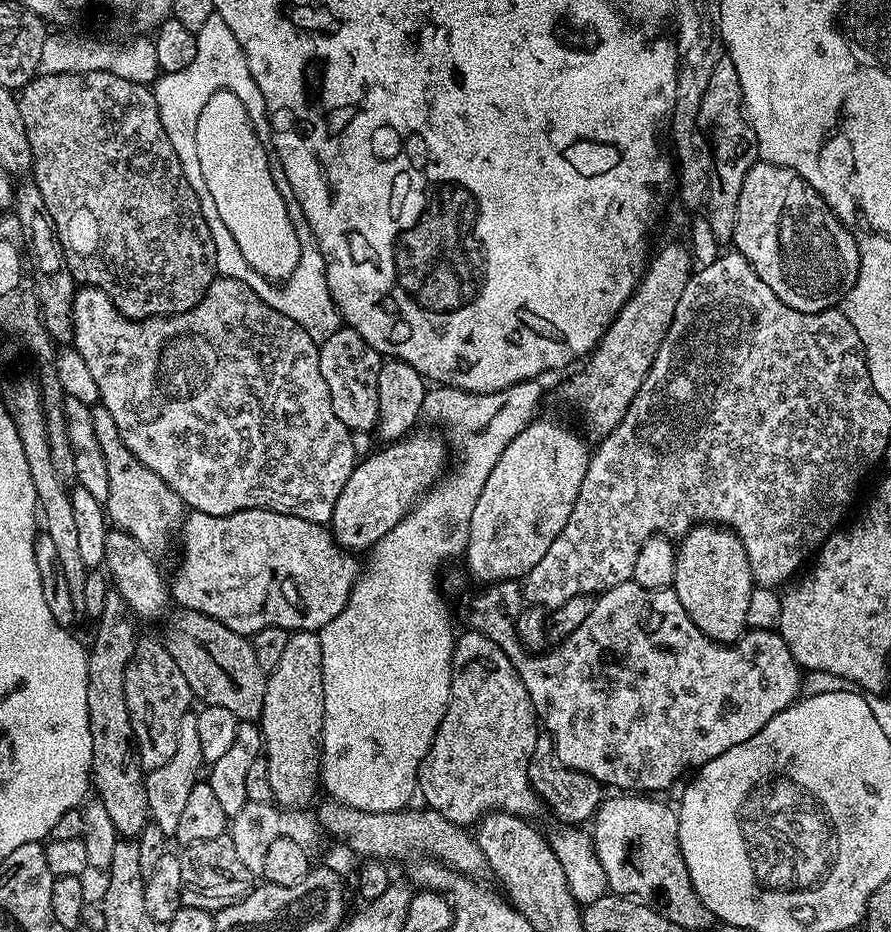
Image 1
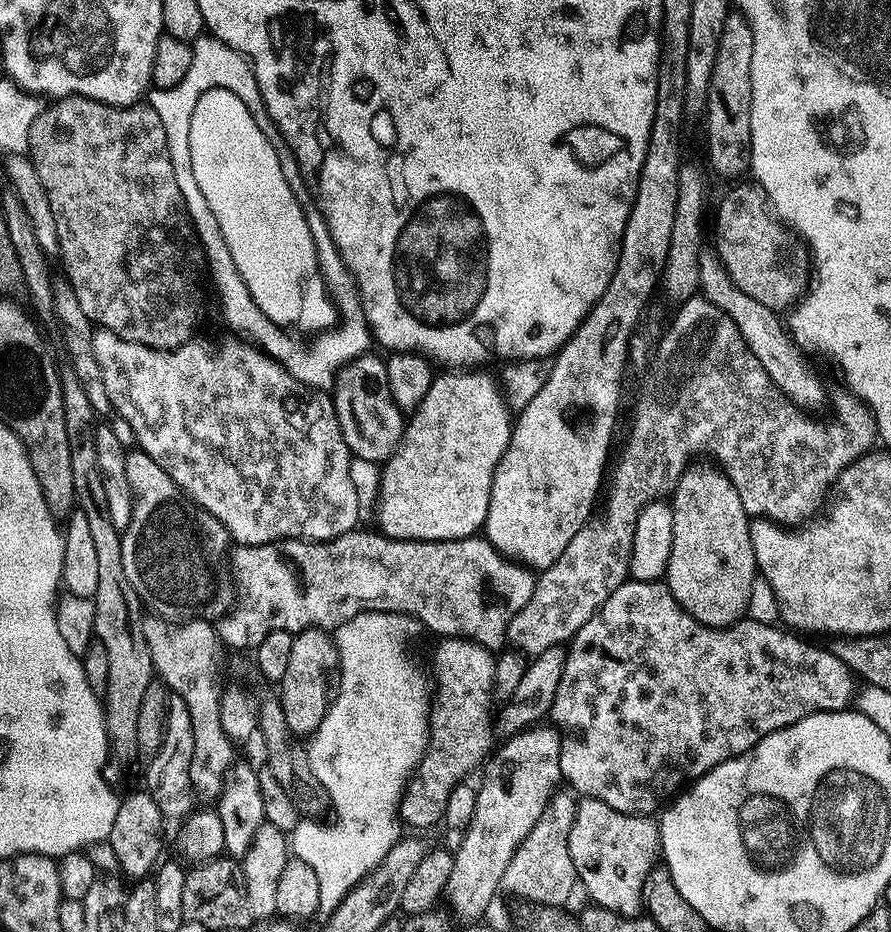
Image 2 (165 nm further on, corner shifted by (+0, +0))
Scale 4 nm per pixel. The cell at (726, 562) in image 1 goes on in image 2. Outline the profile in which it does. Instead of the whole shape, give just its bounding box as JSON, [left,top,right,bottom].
[666,462,758,628]

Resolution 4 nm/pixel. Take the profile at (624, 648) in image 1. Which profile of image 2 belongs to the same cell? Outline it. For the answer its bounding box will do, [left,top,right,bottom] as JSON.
[550,579,854,816]

